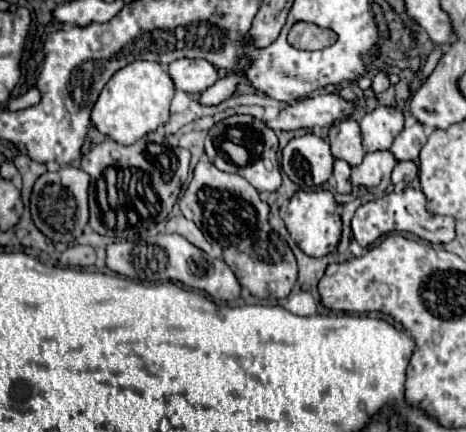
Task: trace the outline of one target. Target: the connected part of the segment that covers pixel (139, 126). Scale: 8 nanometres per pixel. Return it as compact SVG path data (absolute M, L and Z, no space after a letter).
M133 61L119 69L103 87L93 107L91 121L103 135L115 139L121 145L131 145L169 121L169 105L173 93L173 79L161 65L153 61Z

